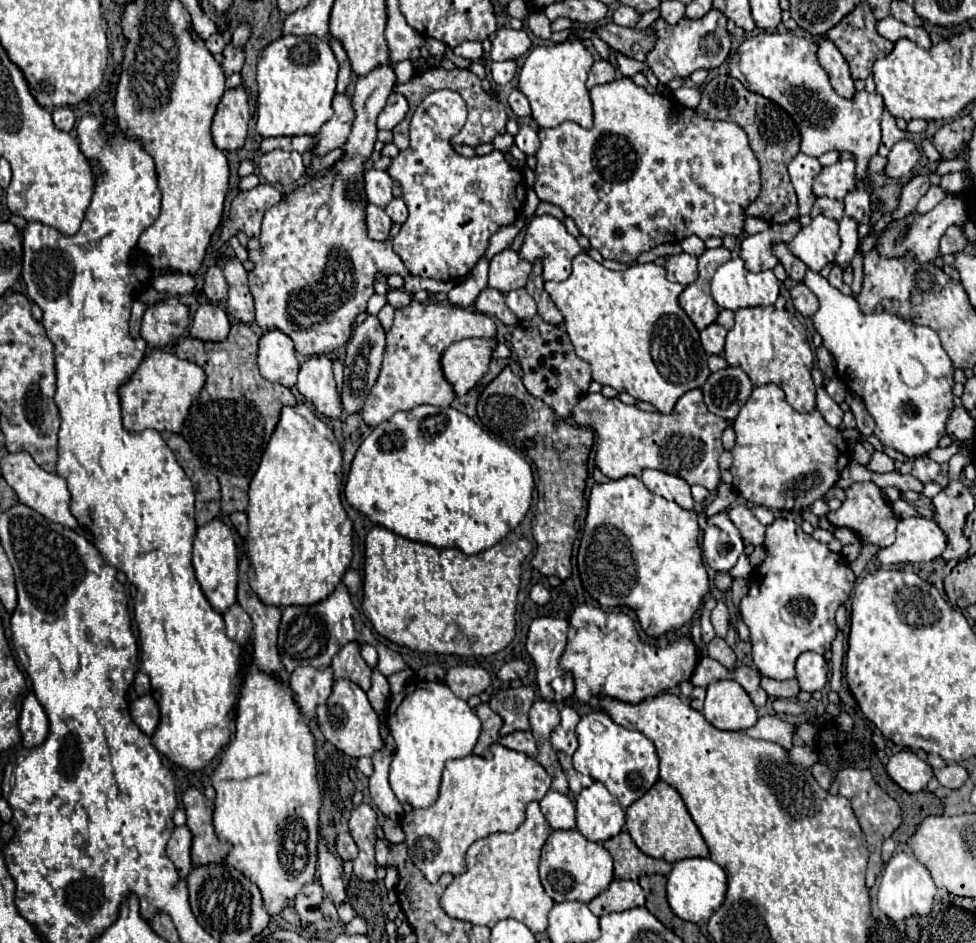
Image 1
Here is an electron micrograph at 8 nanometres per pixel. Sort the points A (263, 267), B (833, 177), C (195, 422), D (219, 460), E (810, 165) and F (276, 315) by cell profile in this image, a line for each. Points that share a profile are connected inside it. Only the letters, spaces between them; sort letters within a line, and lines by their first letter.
A F
B
C D
E

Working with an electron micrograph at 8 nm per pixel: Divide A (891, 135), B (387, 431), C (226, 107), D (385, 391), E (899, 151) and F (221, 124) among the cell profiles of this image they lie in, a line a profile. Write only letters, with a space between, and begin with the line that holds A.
A
B
C F
D
E

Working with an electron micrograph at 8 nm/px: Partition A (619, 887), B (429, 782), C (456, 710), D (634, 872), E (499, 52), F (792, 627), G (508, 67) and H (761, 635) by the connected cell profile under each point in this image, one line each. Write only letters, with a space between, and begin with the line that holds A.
A
B C
D
E
F H
G

